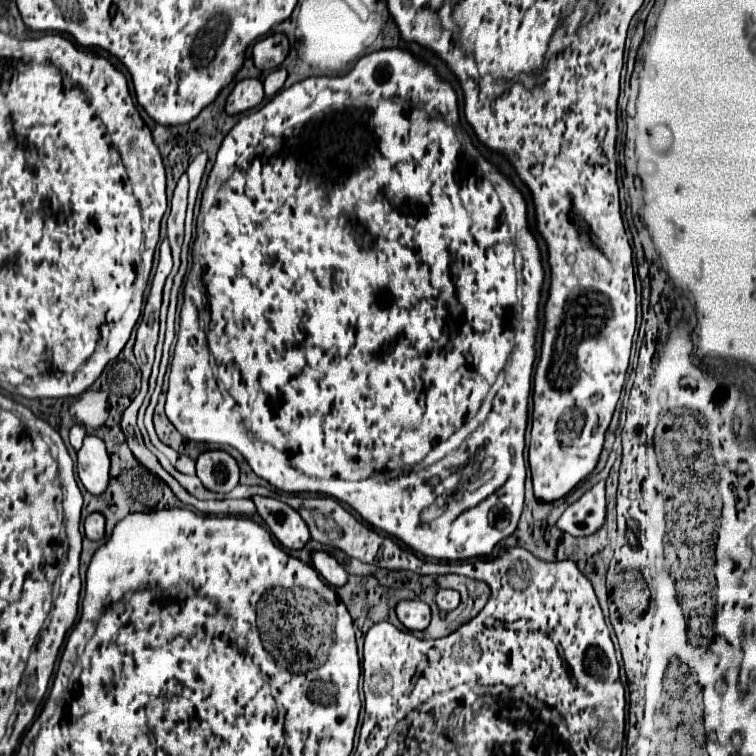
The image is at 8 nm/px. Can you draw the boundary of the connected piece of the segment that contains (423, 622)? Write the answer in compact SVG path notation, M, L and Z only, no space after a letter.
M420 599L400 601L396 615L400 623L410 631L424 631L430 625L430 607Z

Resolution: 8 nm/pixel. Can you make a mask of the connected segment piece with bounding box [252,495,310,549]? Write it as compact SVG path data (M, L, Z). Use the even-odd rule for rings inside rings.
M252 497L258 507L258 515L264 519L272 535L286 549L302 549L310 541L310 531L304 519L284 501L272 497Z

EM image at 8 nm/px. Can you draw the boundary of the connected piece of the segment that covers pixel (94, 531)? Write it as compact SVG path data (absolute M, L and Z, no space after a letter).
M92 513L86 517L84 521L84 533L90 541L100 541L104 537L104 525L106 525L106 519L104 515L100 513Z

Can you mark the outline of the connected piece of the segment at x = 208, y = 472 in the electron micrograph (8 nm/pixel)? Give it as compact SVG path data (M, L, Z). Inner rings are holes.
M222 449L204 451L196 459L196 475L202 485L214 493L228 493L238 485L240 469L234 457Z

